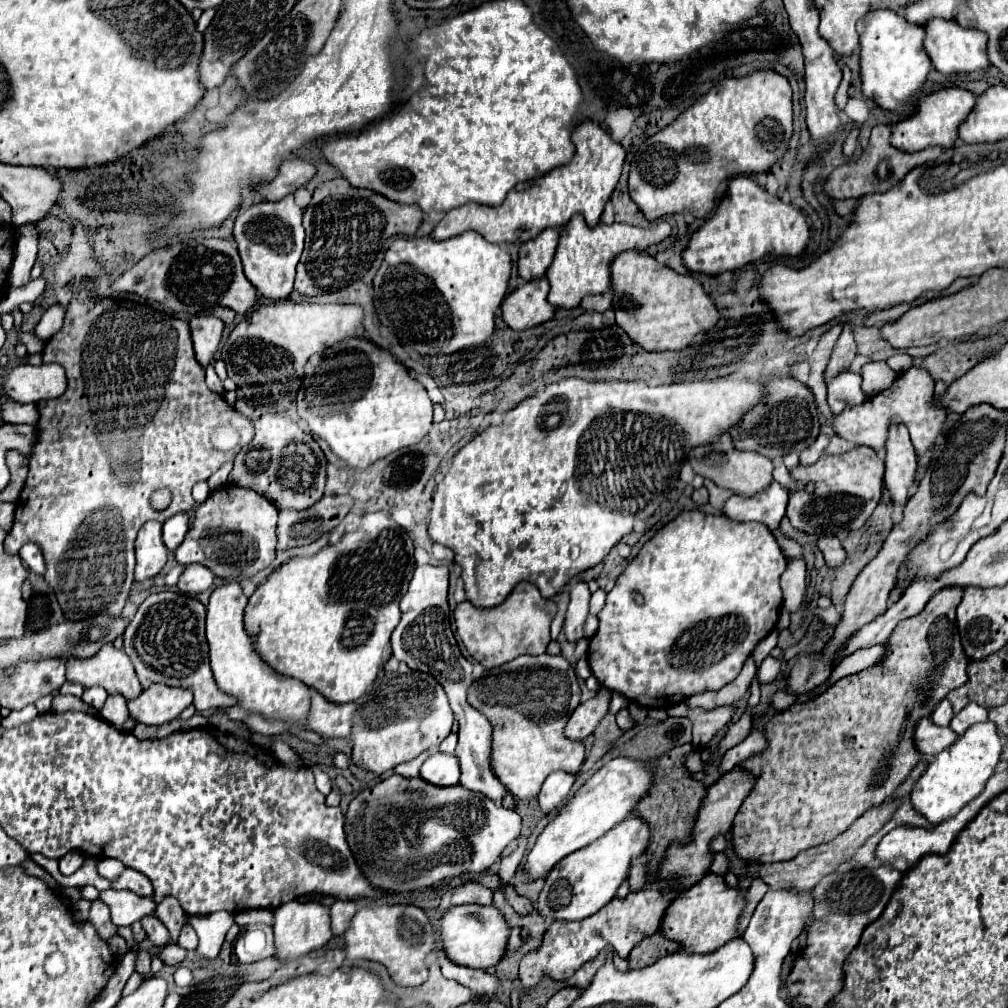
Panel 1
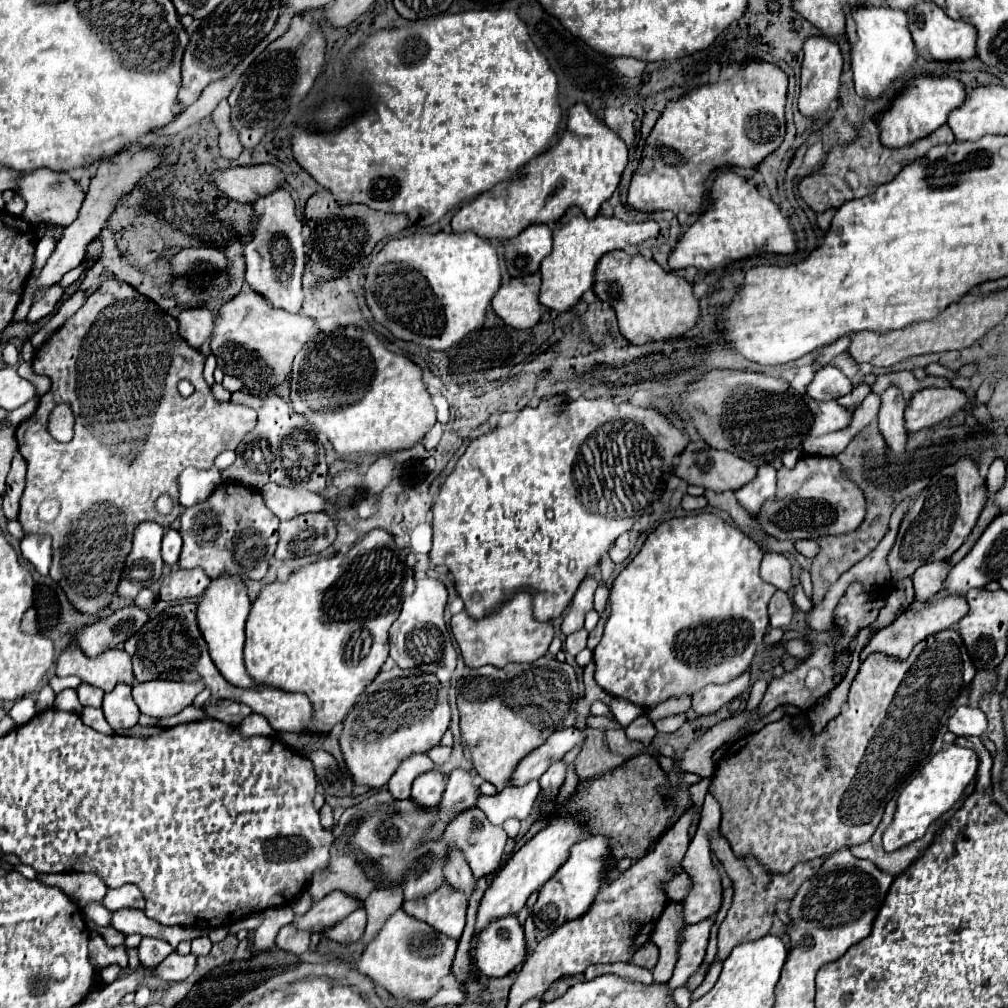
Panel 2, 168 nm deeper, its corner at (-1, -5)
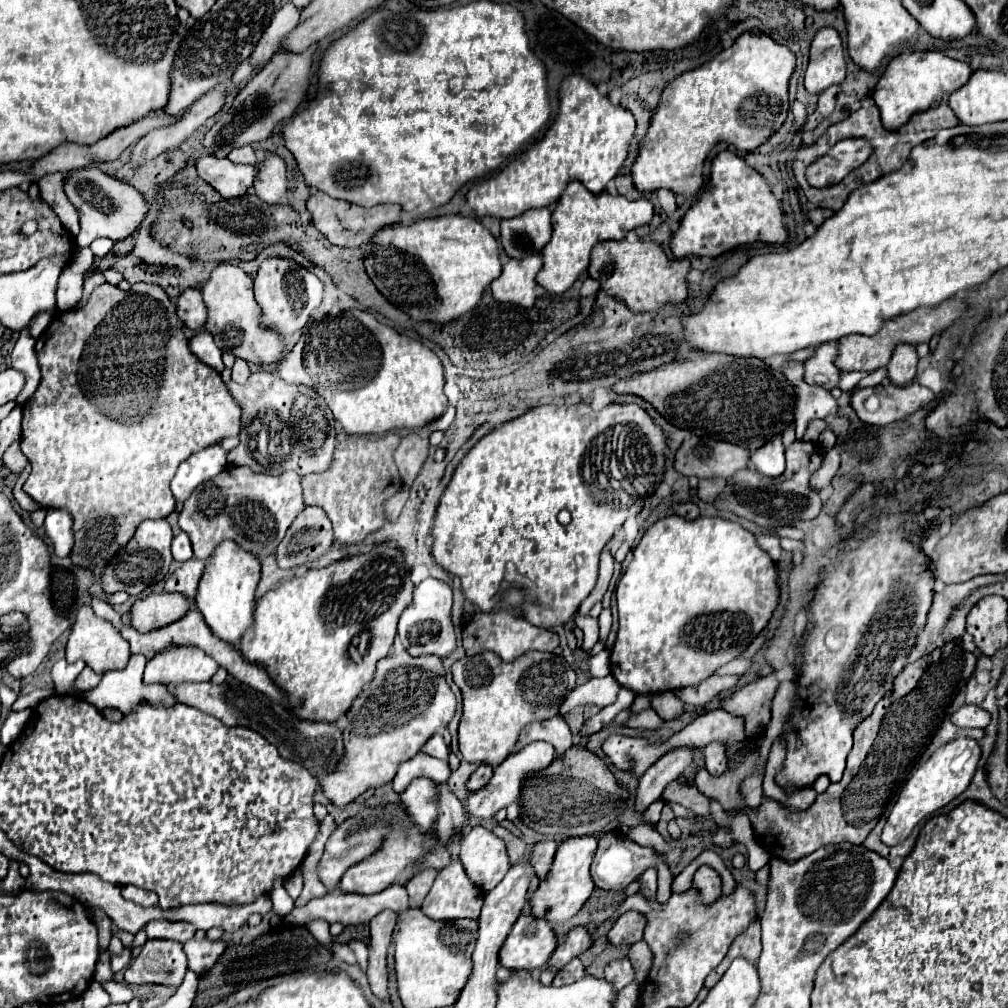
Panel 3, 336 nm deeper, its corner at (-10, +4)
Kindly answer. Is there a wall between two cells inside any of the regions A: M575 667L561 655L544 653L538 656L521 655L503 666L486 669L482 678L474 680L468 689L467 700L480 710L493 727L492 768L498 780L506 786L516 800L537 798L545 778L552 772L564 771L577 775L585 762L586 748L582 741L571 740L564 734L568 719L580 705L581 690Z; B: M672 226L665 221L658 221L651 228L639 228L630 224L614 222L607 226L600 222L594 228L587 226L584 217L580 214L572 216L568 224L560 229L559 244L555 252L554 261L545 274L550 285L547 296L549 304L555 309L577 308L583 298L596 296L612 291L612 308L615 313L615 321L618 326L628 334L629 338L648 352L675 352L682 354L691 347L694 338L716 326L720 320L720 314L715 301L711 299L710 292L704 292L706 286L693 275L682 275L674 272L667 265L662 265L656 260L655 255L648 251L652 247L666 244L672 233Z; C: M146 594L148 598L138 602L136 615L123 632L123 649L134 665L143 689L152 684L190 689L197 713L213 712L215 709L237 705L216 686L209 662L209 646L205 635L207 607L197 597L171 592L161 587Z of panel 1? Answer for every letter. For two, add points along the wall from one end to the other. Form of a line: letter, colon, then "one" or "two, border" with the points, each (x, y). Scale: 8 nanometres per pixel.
A: one
B: two, border (647, 252), (629, 250), (620, 253), (614, 259), (611, 263), (612, 290)
C: one

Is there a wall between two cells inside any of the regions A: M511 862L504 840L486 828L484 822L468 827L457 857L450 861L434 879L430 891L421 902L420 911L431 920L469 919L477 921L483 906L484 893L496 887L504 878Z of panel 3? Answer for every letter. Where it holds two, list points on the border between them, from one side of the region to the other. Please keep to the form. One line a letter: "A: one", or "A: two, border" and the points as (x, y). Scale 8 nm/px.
A: two, border (457, 857), (465, 873), (484, 892)

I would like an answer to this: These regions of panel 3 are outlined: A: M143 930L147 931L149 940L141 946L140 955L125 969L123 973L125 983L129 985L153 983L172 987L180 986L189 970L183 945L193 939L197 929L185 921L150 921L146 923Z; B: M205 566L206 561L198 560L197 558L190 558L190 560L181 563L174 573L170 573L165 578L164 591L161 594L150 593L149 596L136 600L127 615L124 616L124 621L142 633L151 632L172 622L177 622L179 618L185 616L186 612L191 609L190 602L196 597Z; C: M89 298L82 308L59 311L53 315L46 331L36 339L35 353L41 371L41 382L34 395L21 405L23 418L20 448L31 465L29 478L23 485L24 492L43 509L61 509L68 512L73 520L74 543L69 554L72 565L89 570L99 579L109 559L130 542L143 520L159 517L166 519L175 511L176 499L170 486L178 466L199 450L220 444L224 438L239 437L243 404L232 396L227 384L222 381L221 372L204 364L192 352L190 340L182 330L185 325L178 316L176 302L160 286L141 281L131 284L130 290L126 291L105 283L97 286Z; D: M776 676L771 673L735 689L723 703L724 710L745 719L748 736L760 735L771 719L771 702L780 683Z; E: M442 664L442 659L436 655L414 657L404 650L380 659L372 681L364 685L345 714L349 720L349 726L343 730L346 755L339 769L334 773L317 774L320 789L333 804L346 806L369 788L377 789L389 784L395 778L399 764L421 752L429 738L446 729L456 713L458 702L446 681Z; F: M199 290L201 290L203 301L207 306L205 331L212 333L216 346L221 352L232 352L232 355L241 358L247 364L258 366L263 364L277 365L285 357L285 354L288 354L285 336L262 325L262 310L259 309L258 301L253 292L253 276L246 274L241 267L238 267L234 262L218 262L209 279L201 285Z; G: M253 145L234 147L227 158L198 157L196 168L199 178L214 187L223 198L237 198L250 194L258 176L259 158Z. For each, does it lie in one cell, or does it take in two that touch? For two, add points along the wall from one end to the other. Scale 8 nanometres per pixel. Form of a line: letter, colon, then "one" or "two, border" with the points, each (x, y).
A: two, border (149, 939), (166, 938), (183, 944)
B: two, border (164, 591), (181, 593), (189, 602)
C: one
D: one
E: one
F: one
G: two, border (227, 158), (237, 163), (257, 164)

